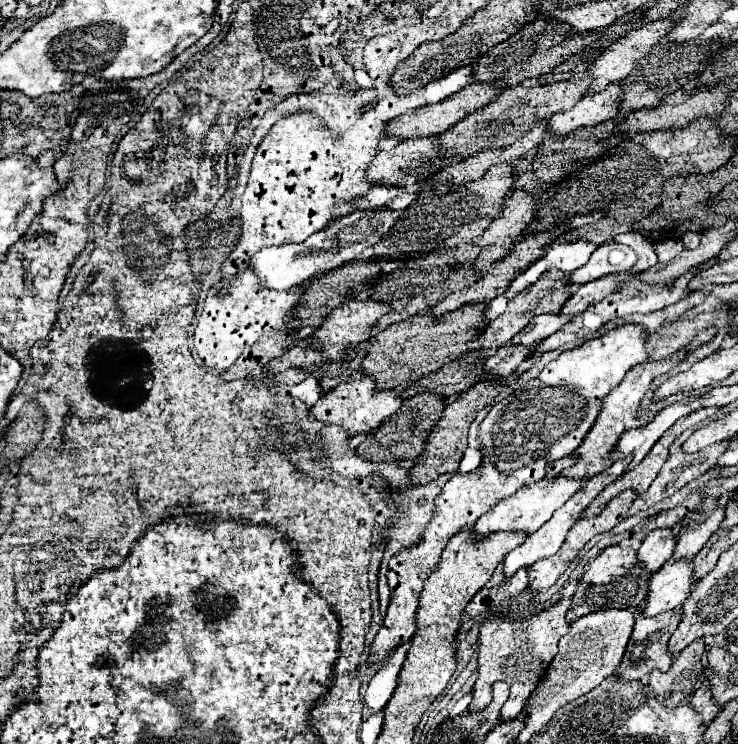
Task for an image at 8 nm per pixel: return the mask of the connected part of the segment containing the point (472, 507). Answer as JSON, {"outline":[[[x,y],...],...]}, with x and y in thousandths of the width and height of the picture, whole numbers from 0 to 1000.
{"outline":[[[656,616],[653,624],[637,634],[637,637],[615,637],[599,664],[591,669],[591,694],[585,696],[585,702],[577,710],[577,718],[572,723],[572,728],[566,734],[558,734],[542,745],[537,745],[528,758],[526,758],[526,788],[528,788],[528,815],[526,815],[526,825],[520,831],[520,839],[515,844],[515,849],[509,852],[509,860],[501,871],[501,890],[512,890],[518,887],[531,871],[534,866],[545,866],[547,860],[556,860],[564,849],[564,823],[566,823],[566,804],[572,796],[572,785],[575,780],[583,774],[583,769],[593,761],[599,739],[604,737],[607,726],[615,720],[615,715],[621,715],[626,707],[631,704],[642,704],[653,691],[659,691],[675,672],[694,667],[702,656],[729,645],[737,640],[743,629],[743,618],[732,616],[724,618],[721,624],[702,629],[696,634],[678,634],[672,629],[672,624],[664,616]]]}

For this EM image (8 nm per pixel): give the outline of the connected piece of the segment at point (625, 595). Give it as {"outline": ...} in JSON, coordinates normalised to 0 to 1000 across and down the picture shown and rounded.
{"outline":[[[827,734],[816,745],[810,745],[799,761],[794,763],[783,793],[775,804],[775,815],[767,825],[767,833],[780,836],[791,825],[808,823],[808,820],[824,820],[824,817],[851,817],[856,823],[864,823],[870,809],[875,806],[878,788],[881,788],[881,769],[864,755],[862,739],[854,734]]]}

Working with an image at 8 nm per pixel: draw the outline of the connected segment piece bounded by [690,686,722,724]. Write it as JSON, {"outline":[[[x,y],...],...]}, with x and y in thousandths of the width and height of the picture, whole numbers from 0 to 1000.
{"outline":[[[957,922],[957,925],[949,925],[938,933],[938,949],[951,960],[951,968],[954,973],[962,973],[967,968],[967,962],[978,954],[976,946],[970,946],[967,935],[965,935],[965,927]]]}

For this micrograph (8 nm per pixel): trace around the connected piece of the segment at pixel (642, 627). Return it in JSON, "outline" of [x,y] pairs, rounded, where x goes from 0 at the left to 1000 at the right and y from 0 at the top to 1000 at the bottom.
{"outline":[[[905,820],[905,823],[897,823],[894,828],[883,828],[883,831],[875,831],[875,828],[870,828],[870,823],[864,823],[854,866],[848,871],[846,887],[837,895],[835,906],[840,911],[846,911],[846,914],[870,914],[886,898],[902,903],[911,895],[911,890],[913,890],[911,879],[905,876],[905,860],[913,852],[913,847],[919,844],[921,833],[924,833],[924,820]]]}

